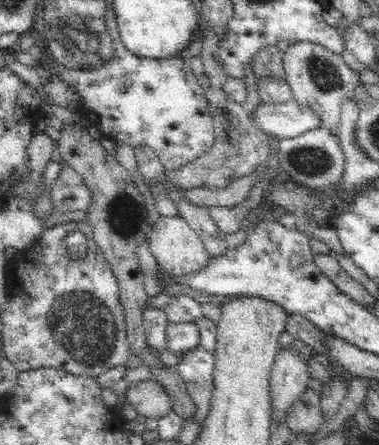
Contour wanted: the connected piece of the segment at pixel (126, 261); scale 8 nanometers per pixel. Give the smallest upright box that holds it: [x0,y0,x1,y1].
[56,122,196,420]

